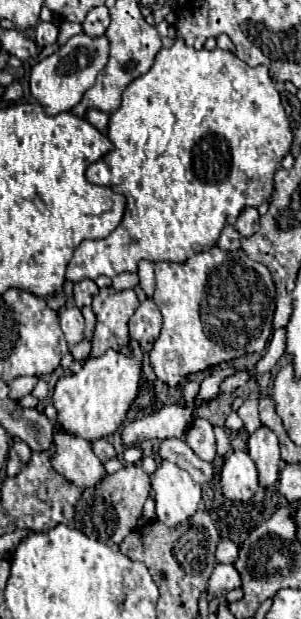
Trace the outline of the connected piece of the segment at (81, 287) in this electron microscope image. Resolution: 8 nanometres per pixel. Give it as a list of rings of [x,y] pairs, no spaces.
[[[83,280],[83,282],[75,284],[73,292],[75,292],[77,306],[89,306],[91,304],[91,298],[95,294],[95,288],[93,288],[93,282],[91,280]]]

